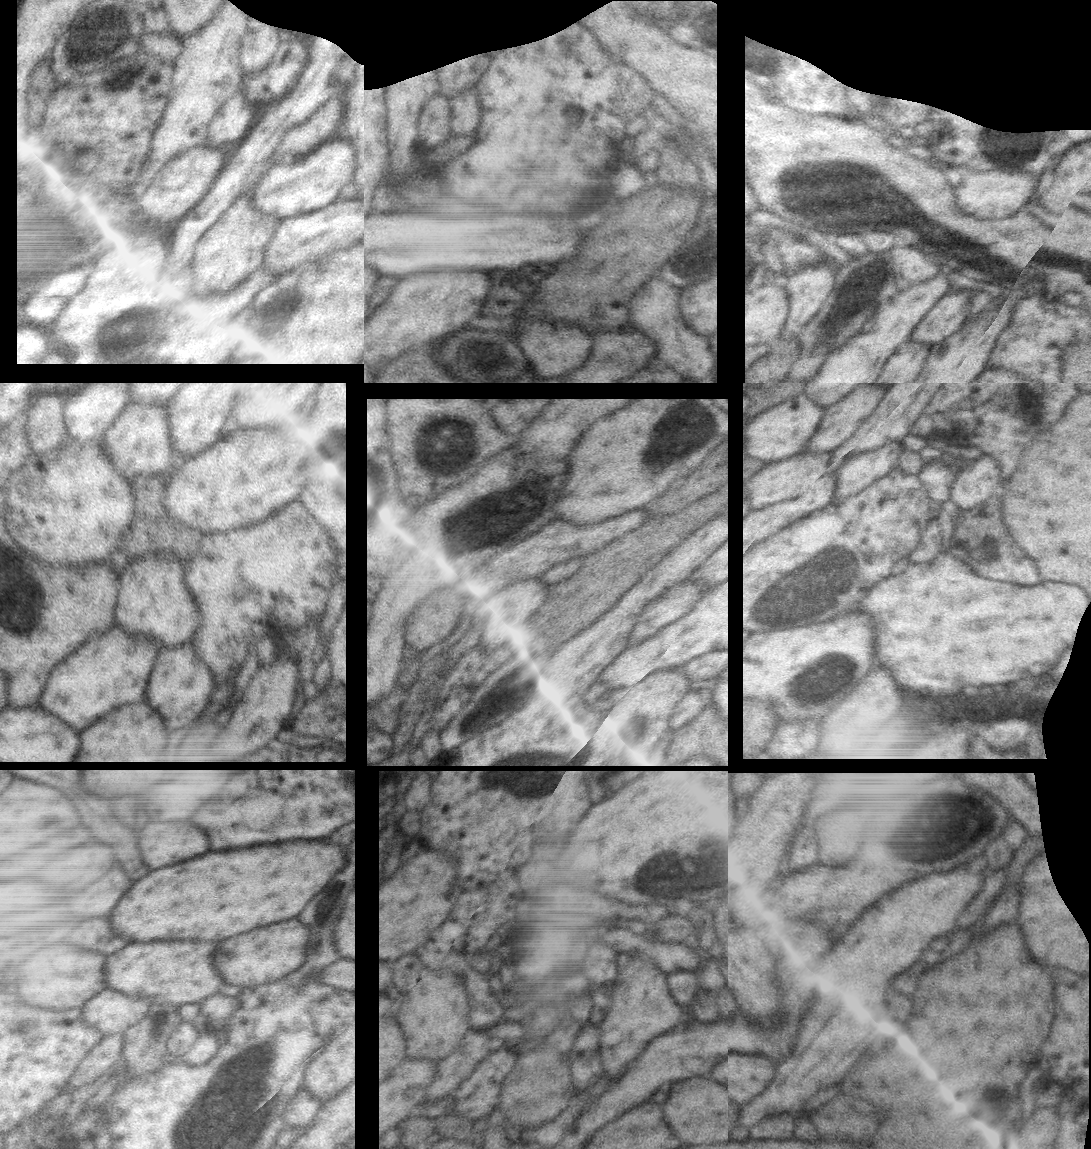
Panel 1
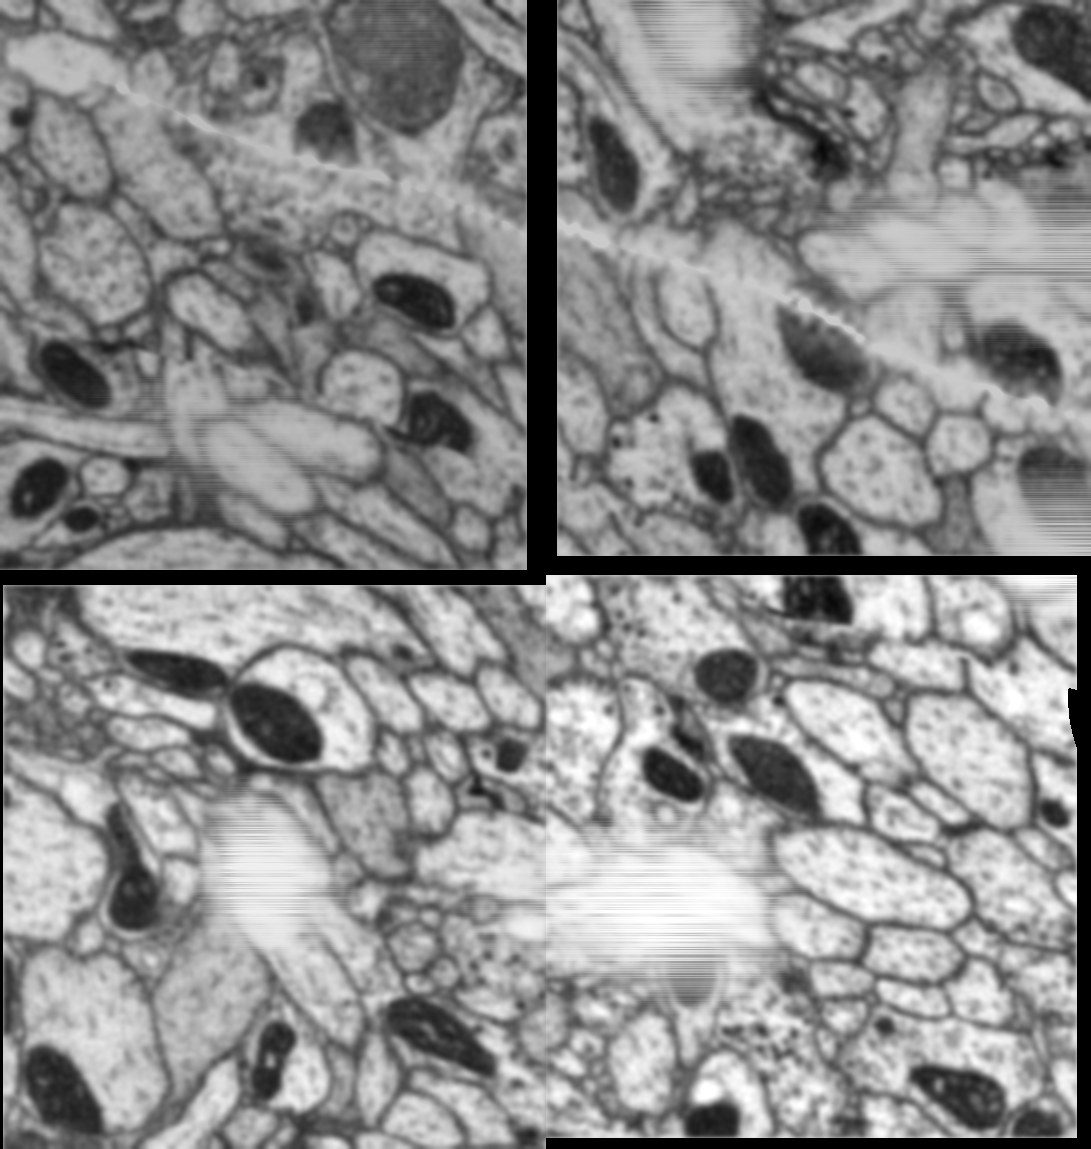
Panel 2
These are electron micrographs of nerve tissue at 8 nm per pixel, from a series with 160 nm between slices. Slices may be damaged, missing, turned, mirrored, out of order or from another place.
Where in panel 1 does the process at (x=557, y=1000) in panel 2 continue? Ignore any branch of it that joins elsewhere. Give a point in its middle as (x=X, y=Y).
(x=538, y=1089)

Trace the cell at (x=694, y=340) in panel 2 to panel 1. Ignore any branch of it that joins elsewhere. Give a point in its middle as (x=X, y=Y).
(x=423, y=307)

